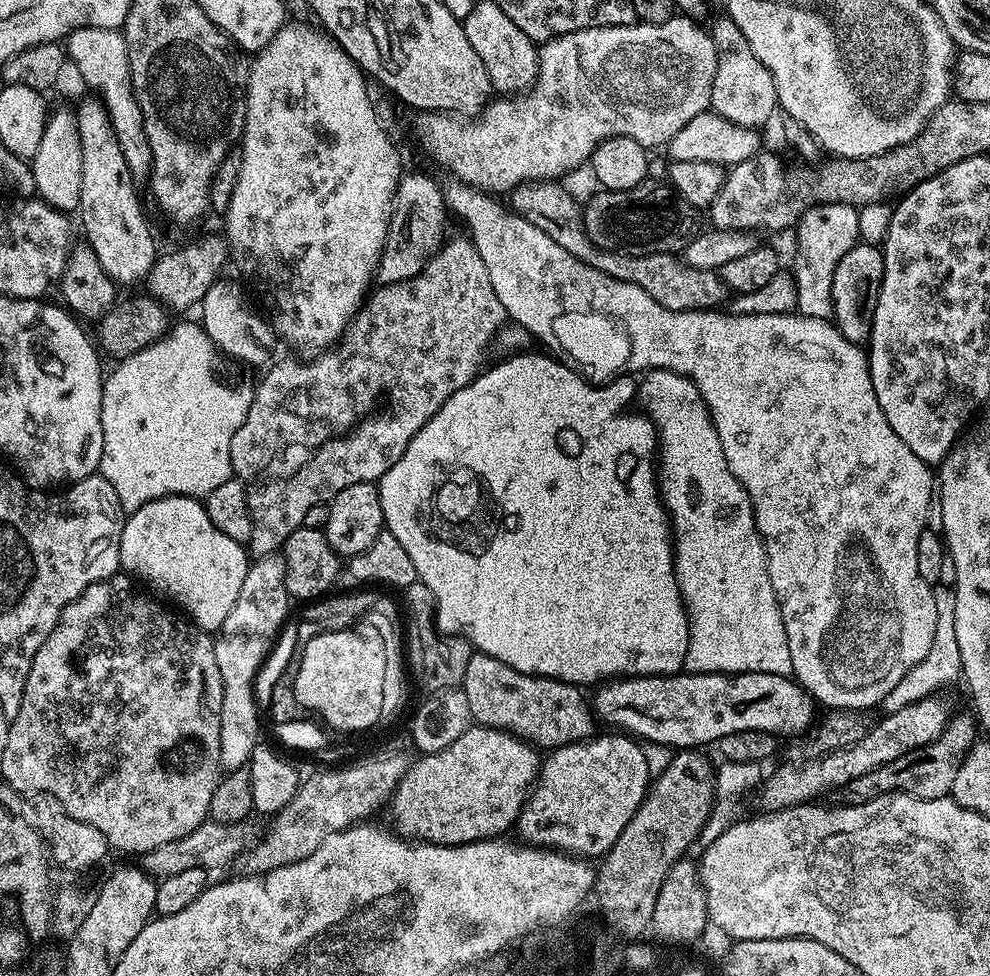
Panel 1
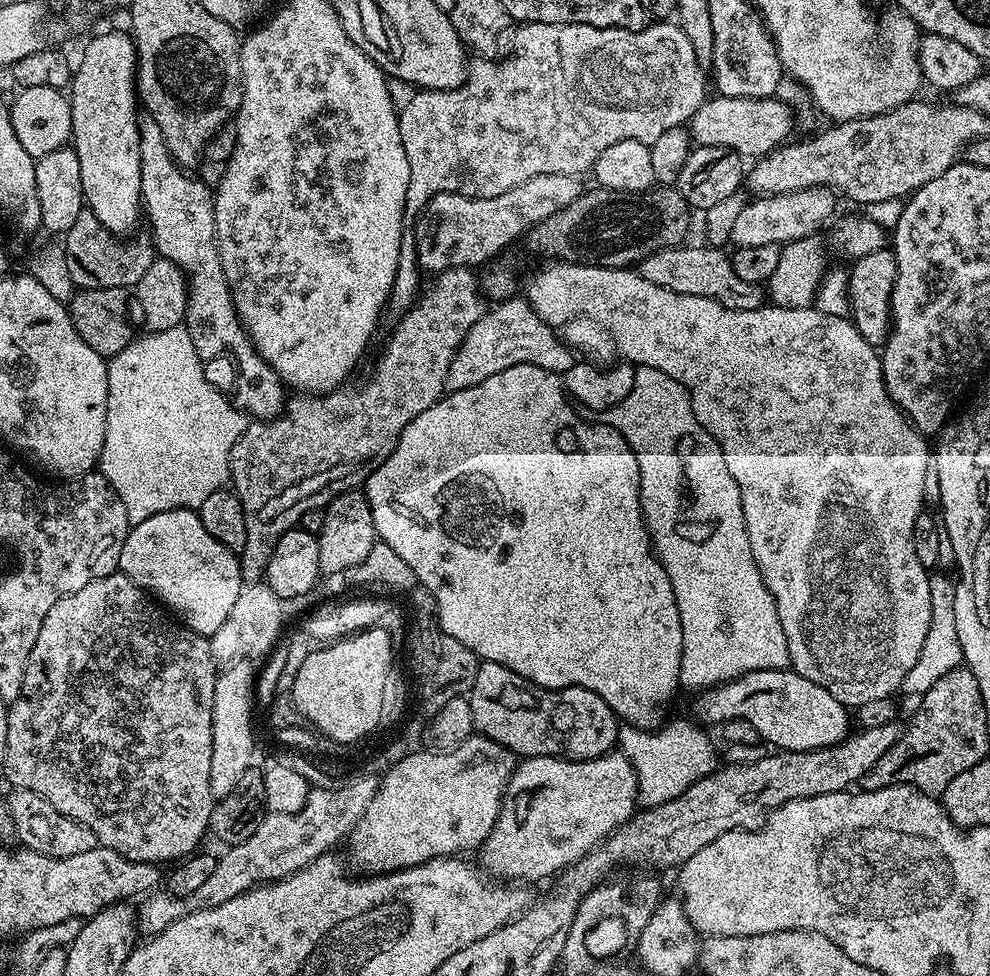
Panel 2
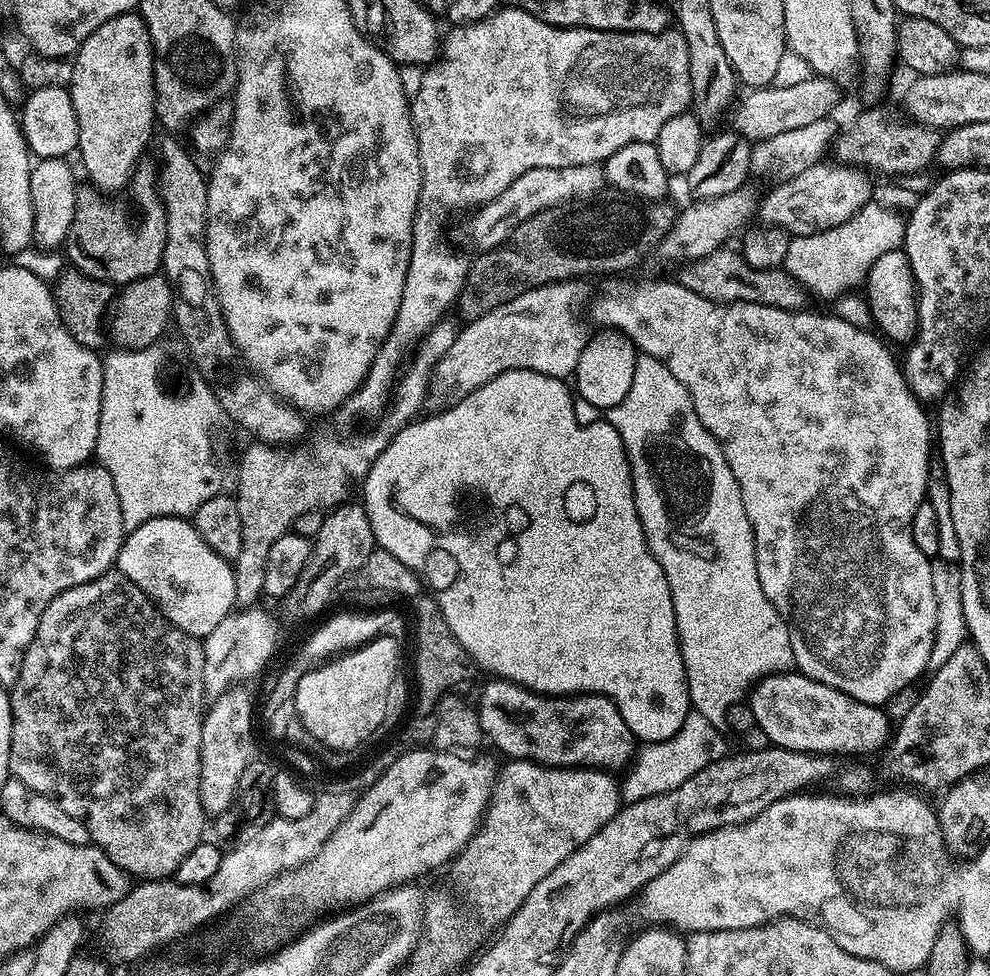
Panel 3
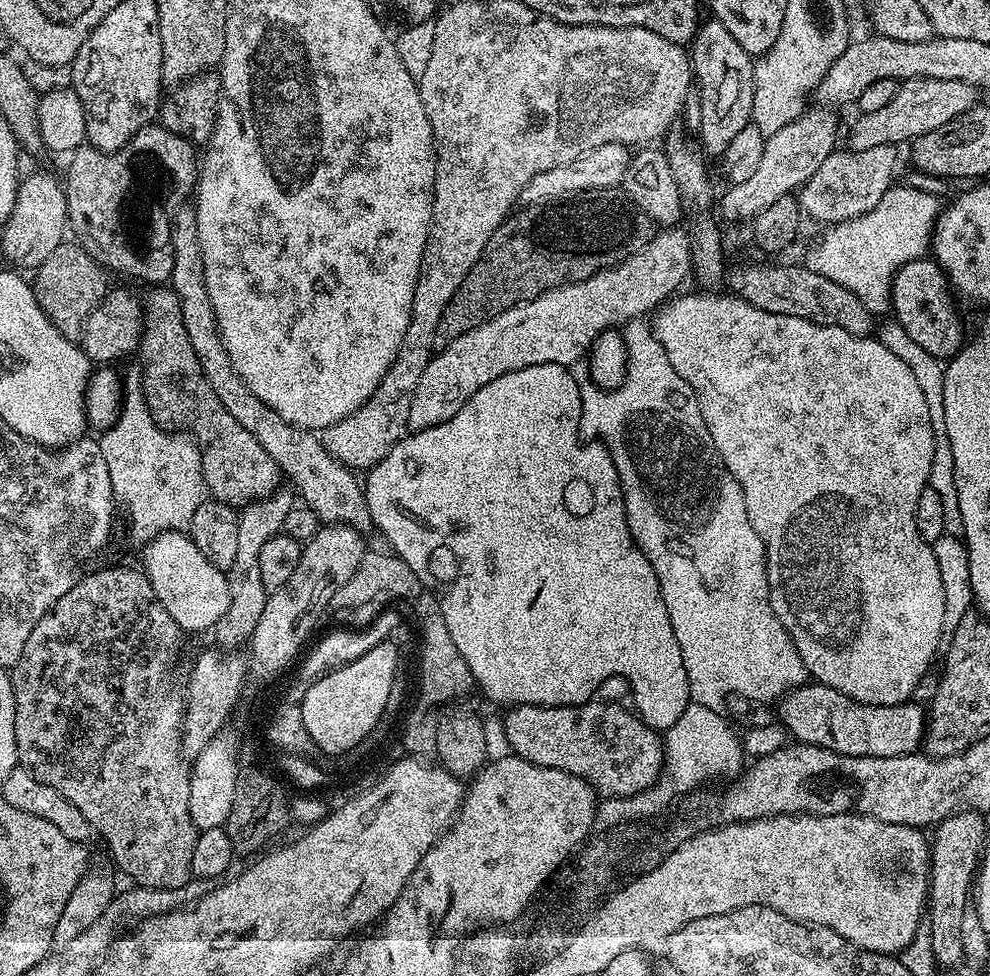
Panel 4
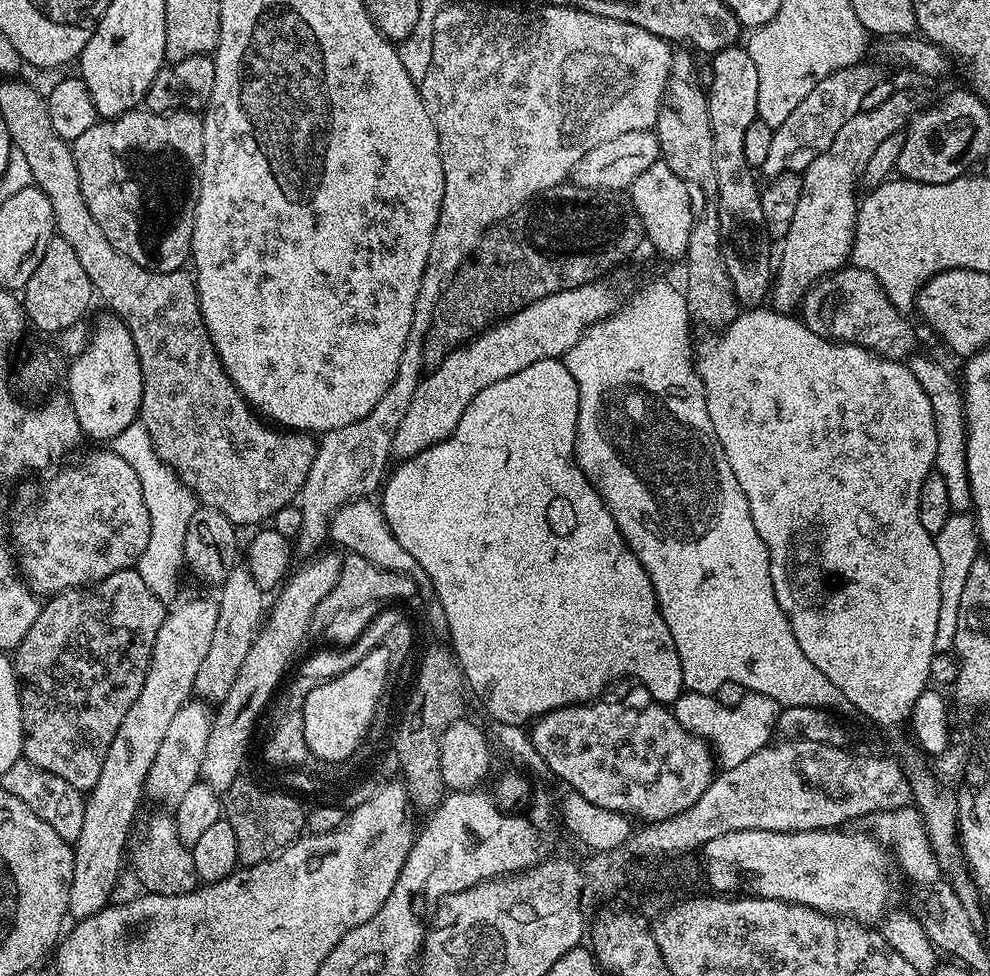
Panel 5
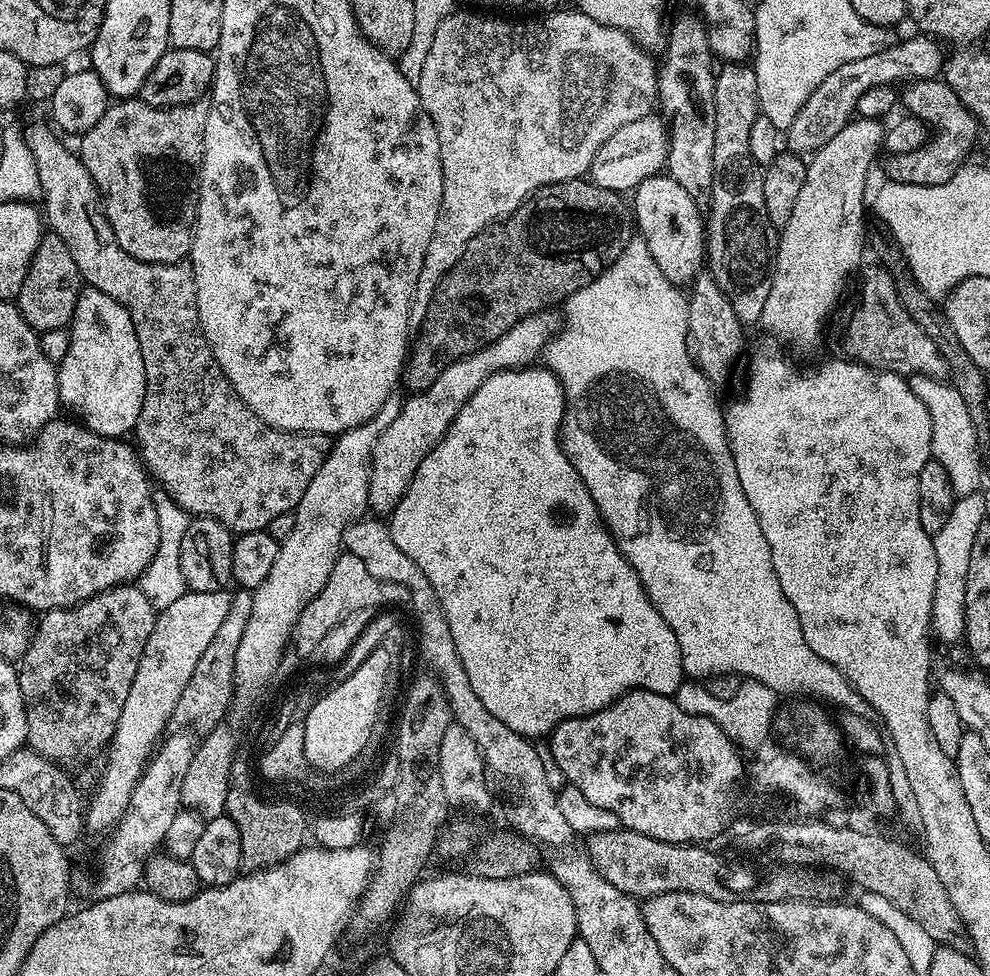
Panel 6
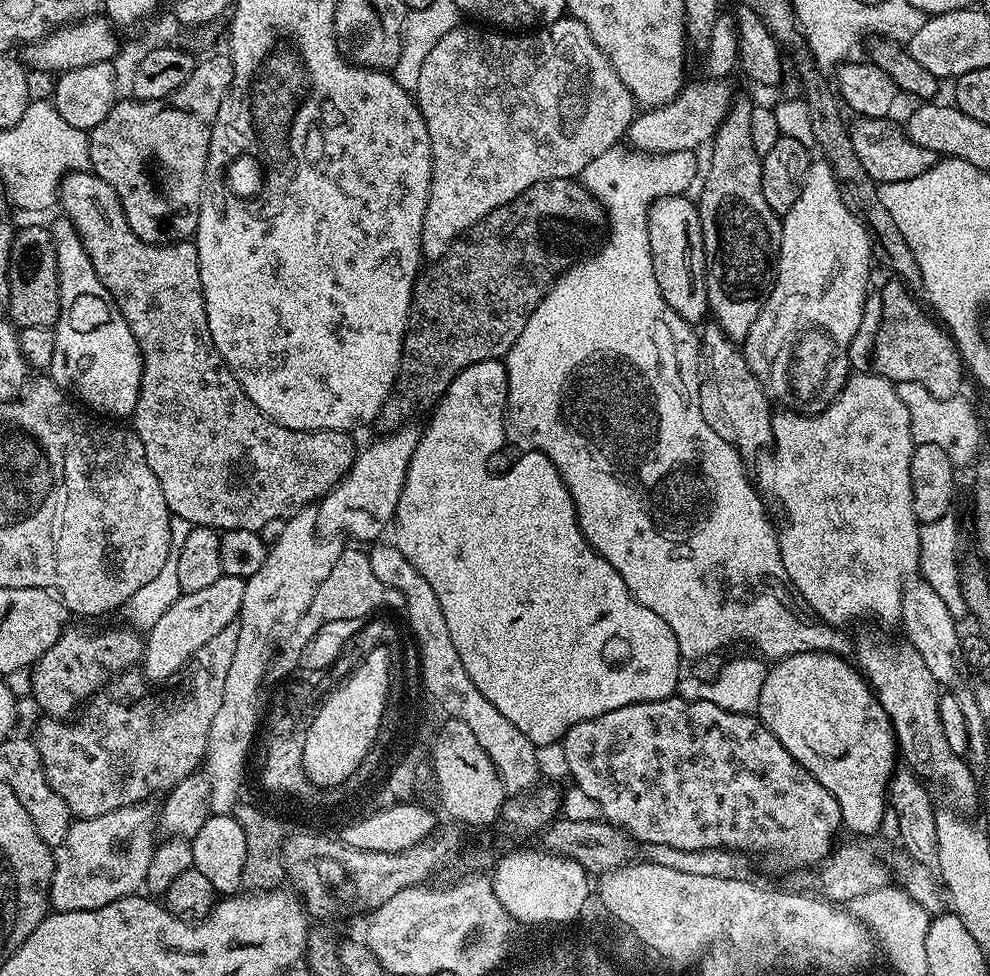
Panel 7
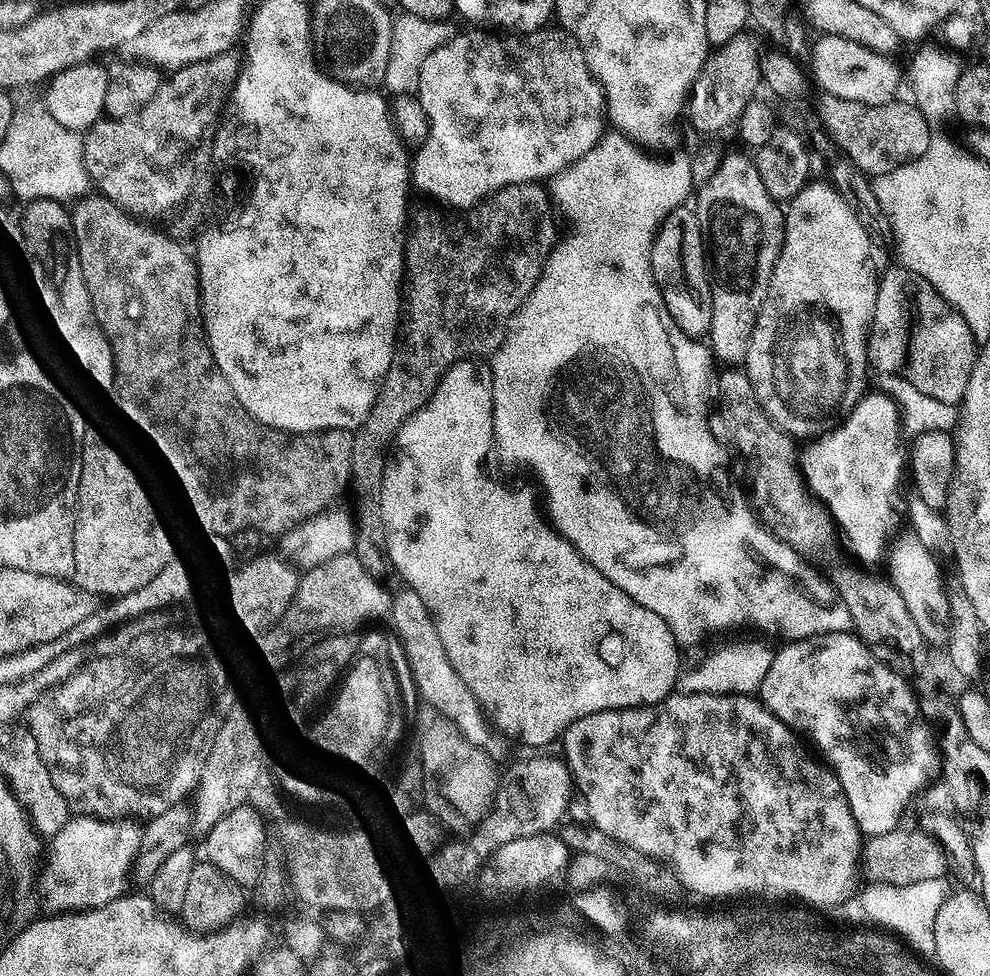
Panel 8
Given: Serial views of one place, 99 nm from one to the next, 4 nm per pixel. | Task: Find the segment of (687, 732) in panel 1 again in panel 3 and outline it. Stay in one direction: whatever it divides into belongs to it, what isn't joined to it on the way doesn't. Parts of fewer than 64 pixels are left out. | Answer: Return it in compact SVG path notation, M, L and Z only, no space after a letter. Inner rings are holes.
M796 670L760 681L750 693L750 703L756 725L766 730L768 744L791 752L810 752L829 758L864 756L867 752L879 753L890 740L890 717L883 707L850 698L850 694L801 676Z

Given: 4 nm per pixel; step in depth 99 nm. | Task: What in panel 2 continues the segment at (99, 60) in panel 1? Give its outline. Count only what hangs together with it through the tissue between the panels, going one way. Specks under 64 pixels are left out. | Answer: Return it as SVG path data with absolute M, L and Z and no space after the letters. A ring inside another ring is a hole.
M144 114L140 121L140 161L142 162L142 182L140 183L140 198L142 212L146 217L146 224L152 227L151 243L154 252L161 260L174 262L184 271L188 280L188 305L184 315L183 327L188 329L190 342L194 342L194 350L198 358L205 362L216 360L219 356L229 356L236 363L240 377L236 380L236 396L234 403L241 412L257 420L273 420L286 408L286 385L277 372L257 354L248 339L240 317L236 314L236 305L232 302L232 291L228 288L226 274L222 270L220 250L216 243L216 227L214 226L214 192L207 188L199 175L187 176L185 169L176 163L166 146L166 138L162 138L162 130L158 130L158 122Z

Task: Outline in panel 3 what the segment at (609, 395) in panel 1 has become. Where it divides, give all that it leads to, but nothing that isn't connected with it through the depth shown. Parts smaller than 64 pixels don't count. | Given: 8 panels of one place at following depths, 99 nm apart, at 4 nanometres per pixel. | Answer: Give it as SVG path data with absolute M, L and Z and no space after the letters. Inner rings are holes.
M510 370L502 376L490 378L490 382L486 382L486 386L478 386L478 390L474 390L474 394L466 394L466 398L452 408L446 408L443 412L434 412L425 415L423 418L413 420L411 424L406 425L403 430L392 438L392 441L386 446L386 450L382 450L382 454L378 454L378 458L370 466L368 475L362 481L362 487L364 487L362 503L366 514L370 518L370 526L374 530L377 545L385 548L390 554L394 554L394 558L398 558L398 562L406 562L406 566L410 566L410 570L414 570L421 581L426 582L427 587L428 584L432 587L430 589L431 595L446 618L446 626L450 626L454 638L458 638L458 642L464 647L466 654L470 654L470 658L475 662L481 673L486 674L486 672L489 672L487 674L489 677L513 680L515 684L521 684L523 688L529 688L531 692L543 692L545 696L570 696L573 694L607 696L608 699L616 703L616 709L622 714L622 722L626 722L626 726L637 741L644 744L666 742L666 738L674 738L674 734L678 734L678 730L682 730L682 722L686 722L692 708L692 703L688 697L686 670L682 662L682 650L680 649L680 639L678 638L676 619L674 618L674 602L670 594L670 582L666 582L666 574L662 574L662 570L657 568L654 554L650 554L648 549L648 543L642 530L642 522L638 518L638 510L634 506L632 475L626 458L626 450L622 446L622 438L618 438L618 430L614 430L614 426L607 422L580 424L579 418L576 417L576 408L572 405L573 393L570 388L570 393L568 393L568 388L564 384L567 383L558 376L538 374L534 370Z

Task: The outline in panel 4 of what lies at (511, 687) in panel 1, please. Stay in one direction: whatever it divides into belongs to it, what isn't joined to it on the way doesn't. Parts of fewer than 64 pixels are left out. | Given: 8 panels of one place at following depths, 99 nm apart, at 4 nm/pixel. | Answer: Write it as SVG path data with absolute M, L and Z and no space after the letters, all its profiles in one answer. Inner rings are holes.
M518 704L507 709L504 716L504 736L513 753L526 762L562 770L582 778L604 798L623 798L646 790L660 777L664 769L664 741L655 728L647 728L635 711L616 704L571 704L561 708L543 708L533 704Z

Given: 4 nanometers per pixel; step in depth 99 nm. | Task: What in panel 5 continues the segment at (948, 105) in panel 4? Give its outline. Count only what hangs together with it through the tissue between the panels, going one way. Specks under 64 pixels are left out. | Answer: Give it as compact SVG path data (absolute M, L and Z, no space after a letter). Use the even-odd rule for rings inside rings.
M900 90L893 91L882 106L862 110L838 130L834 142L802 173L802 198L794 209L790 230L782 237L778 248L778 267L770 289L770 304L777 312L791 313L816 281L839 272L849 263L852 243L856 237L858 195L856 183L861 183L870 154L886 138L897 135L911 121L918 106Z

